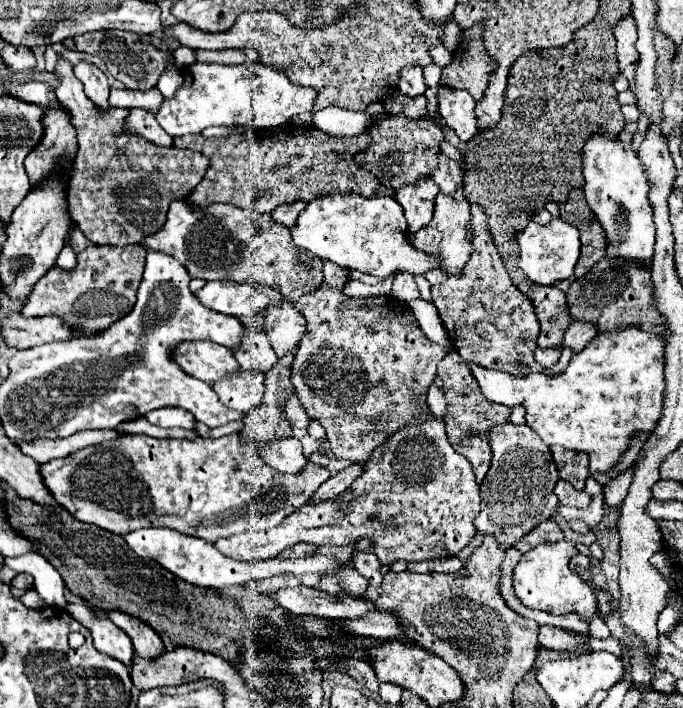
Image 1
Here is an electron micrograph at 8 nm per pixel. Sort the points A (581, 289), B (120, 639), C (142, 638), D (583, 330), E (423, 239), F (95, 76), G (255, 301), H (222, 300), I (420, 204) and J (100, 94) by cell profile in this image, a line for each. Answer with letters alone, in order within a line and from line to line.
A
B
C
D
E
F J
G H
I

